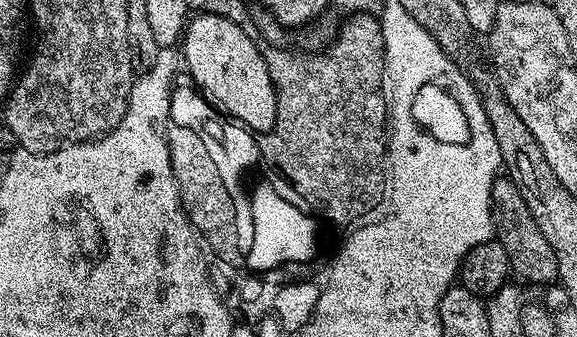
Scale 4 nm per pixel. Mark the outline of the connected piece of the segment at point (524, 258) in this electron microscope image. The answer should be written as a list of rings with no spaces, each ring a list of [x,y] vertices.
[[[507,175],[497,176],[492,184],[492,231],[494,239],[506,247],[509,270],[515,276],[517,273],[521,282],[552,283],[557,280],[558,263],[554,259],[554,247],[546,243],[546,235],[542,235],[538,223],[534,223],[534,215],[530,215],[530,207],[526,207],[522,191]]]

